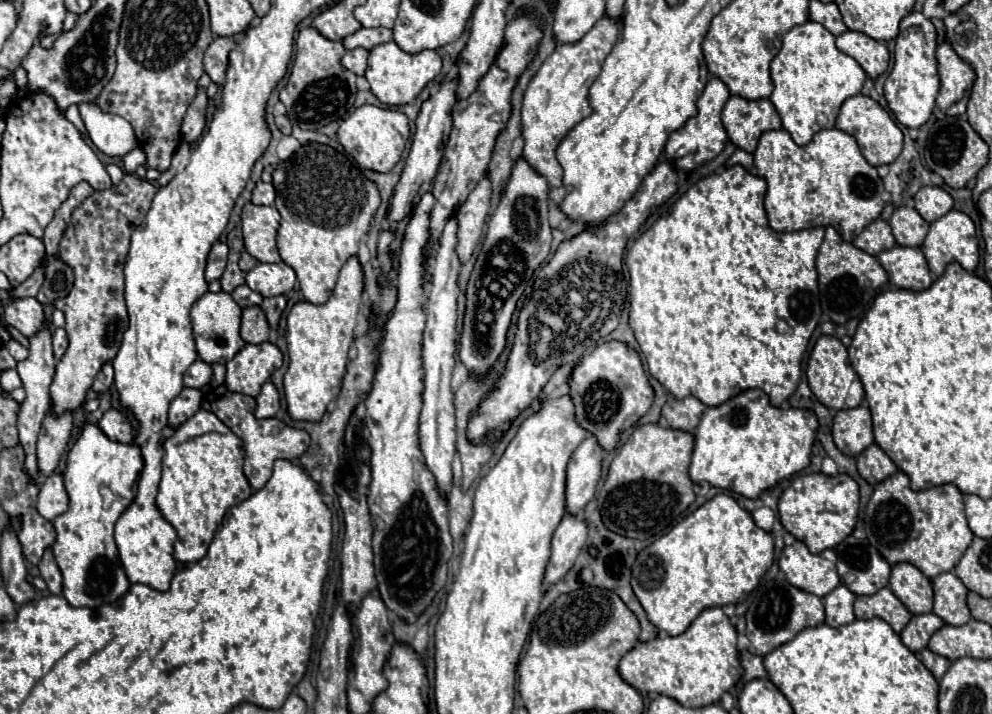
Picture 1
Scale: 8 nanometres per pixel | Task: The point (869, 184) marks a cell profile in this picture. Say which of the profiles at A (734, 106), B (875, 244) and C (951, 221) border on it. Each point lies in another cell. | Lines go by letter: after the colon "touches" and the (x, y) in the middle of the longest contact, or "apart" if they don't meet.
A: touches (761, 136)
B: touches (863, 228)
C: apart

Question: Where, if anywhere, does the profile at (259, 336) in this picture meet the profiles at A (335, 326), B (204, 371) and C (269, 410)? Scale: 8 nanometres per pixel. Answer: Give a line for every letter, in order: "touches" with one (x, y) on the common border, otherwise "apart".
A: apart
B: apart
C: apart

